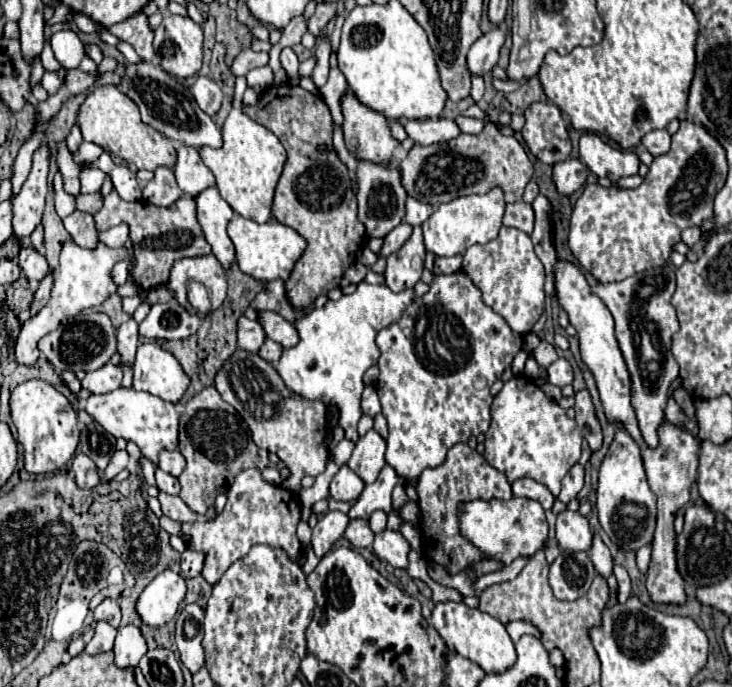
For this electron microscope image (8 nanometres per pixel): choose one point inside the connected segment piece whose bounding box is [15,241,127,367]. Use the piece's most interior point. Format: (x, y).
(83, 281)

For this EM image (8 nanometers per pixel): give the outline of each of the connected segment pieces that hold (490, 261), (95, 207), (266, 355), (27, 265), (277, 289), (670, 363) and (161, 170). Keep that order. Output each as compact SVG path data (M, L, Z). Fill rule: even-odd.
M503 225L497 239L485 245L473 245L465 251L461 271L471 277L471 281L483 293L483 301L493 307L495 313L499 313L513 331L521 335L531 331L543 311L545 271L543 263L533 251L533 243L527 233Z
M91 193L91 195L79 195L77 197L77 209L79 211L85 211L85 213L97 213L101 209L101 197L97 193Z
M265 339L263 347L259 349L259 355L261 355L265 361L275 363L275 361L281 357L281 351L283 351L283 347L281 347L279 343L275 343L275 341L271 341L271 339Z
M31 247L21 249L21 253L19 253L19 267L21 267L21 275L29 283L39 283L49 273L45 257L41 253L37 253L35 249L31 249Z
M281 279L269 281L265 283L265 289L259 291L259 295L255 295L255 299L251 301L251 307L255 311L275 311L279 315L283 315L287 321L295 321L297 317L305 315L307 311L295 311L287 297L285 297L285 283Z
M665 265L663 269L647 269L635 277L617 283L595 283L591 293L597 295L615 319L615 337L631 373L633 407L637 413L639 429L649 447L657 445L657 427L665 417L667 389L679 375L679 365L671 355L671 335L679 329L675 309L669 299L675 293L675 271Z
M157 167L151 183L147 183L143 187L143 199L153 205L167 207L167 205L175 203L181 195L183 195L183 191L179 191L179 185L175 183L173 169L169 169L169 167Z

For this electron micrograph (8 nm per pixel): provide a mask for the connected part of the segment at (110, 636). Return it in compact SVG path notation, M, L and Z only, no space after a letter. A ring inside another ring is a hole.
M99 621L95 625L95 635L89 641L89 645L85 647L85 653L89 655L99 655L105 651L113 649L113 639L115 639L115 629L111 625L107 625L105 621Z

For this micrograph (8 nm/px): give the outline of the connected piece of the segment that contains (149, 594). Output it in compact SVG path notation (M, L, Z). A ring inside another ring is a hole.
M171 569L159 573L135 601L135 611L149 627L163 627L169 623L185 597L185 579Z

